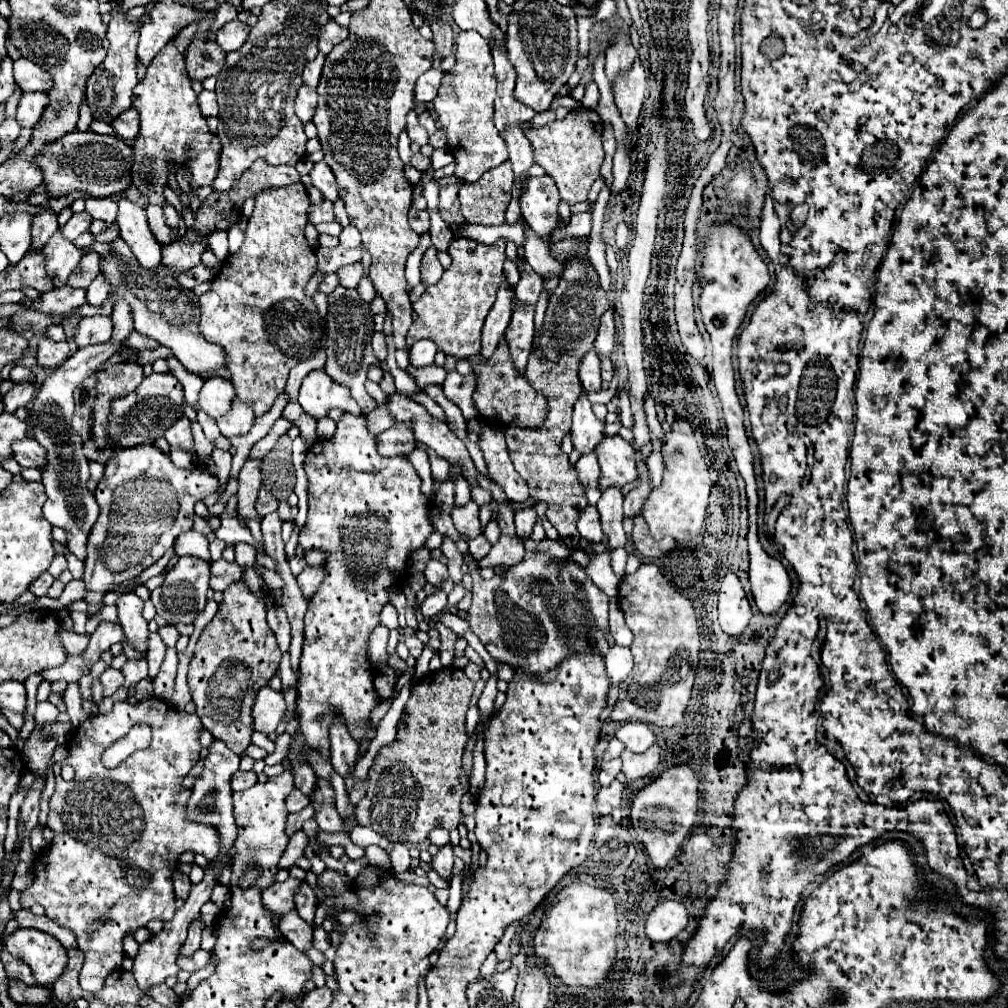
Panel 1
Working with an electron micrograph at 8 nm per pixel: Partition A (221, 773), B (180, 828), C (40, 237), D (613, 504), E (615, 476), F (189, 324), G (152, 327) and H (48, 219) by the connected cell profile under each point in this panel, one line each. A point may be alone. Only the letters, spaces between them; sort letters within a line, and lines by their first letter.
A
B
C H
D
E
F G

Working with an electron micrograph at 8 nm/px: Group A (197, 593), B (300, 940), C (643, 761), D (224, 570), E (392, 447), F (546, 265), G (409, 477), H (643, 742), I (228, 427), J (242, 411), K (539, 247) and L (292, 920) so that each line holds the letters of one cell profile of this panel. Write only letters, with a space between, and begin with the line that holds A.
A
B L
C
D
E
F K
G
H
I J

